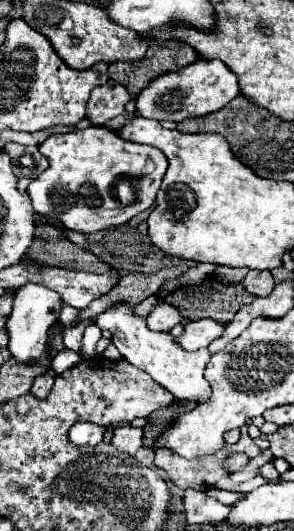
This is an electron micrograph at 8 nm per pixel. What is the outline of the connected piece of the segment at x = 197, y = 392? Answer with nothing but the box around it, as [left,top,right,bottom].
[96,303,210,403]

